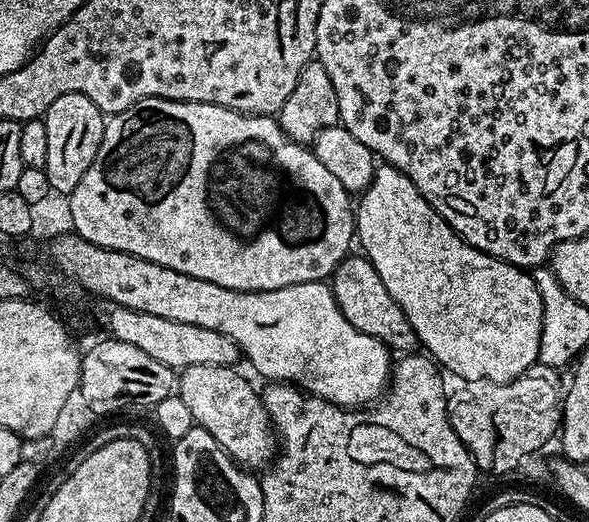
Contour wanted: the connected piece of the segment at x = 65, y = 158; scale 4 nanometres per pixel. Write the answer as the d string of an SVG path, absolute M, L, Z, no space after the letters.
M76 92L55 98L43 119L47 126L47 162L44 167L47 182L54 193L68 194L83 182L83 174L87 174L91 162L95 162L95 154L99 154L103 142L107 116L95 102L91 102L91 98Z

